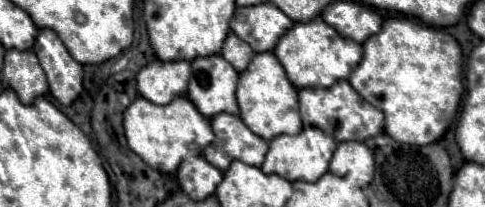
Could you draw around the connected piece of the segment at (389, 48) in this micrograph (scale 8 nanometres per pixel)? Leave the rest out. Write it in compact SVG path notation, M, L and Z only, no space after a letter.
M391 17L379 35L363 43L363 59L349 77L351 87L385 113L385 133L407 145L427 145L443 137L463 97L461 47L449 33L409 17Z

